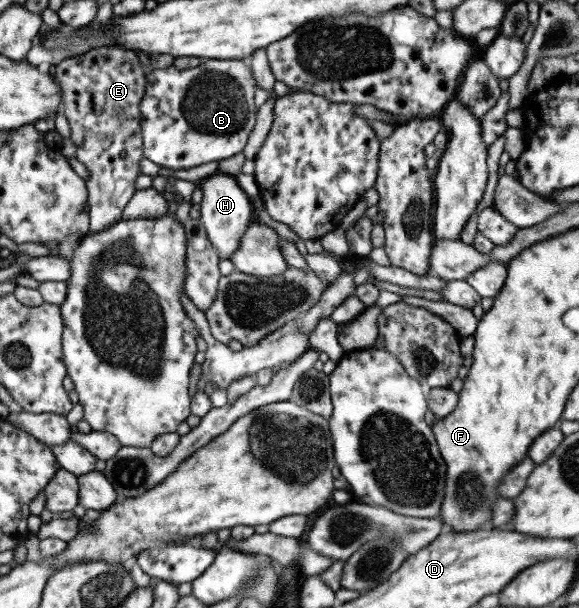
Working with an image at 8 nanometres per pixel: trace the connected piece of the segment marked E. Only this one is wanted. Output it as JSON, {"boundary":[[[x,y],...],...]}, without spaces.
{"boundary":[[[117,46],[95,47],[66,57],[54,66],[54,78],[61,94],[61,113],[69,122],[70,138],[76,146],[75,158],[88,170],[84,183],[90,233],[105,230],[119,221],[124,206],[135,192],[134,180],[141,174],[139,161],[143,157],[139,99],[143,97],[146,76],[135,52]]]}

